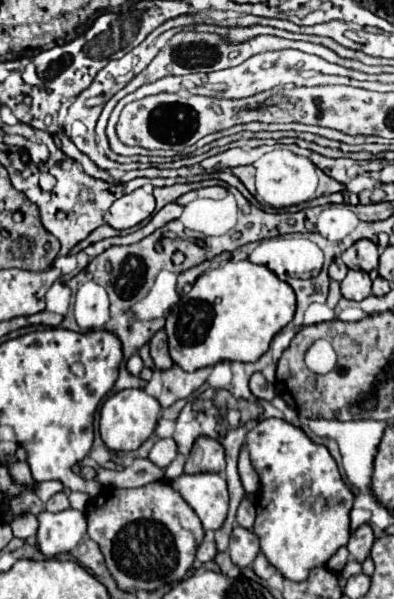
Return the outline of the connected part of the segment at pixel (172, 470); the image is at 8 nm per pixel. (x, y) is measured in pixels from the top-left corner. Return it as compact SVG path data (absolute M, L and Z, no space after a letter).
M182 454L177 455L177 459L165 469L165 479L169 479L169 483L173 483L173 479L181 477L181 473L184 471L184 465L186 462L186 456Z

